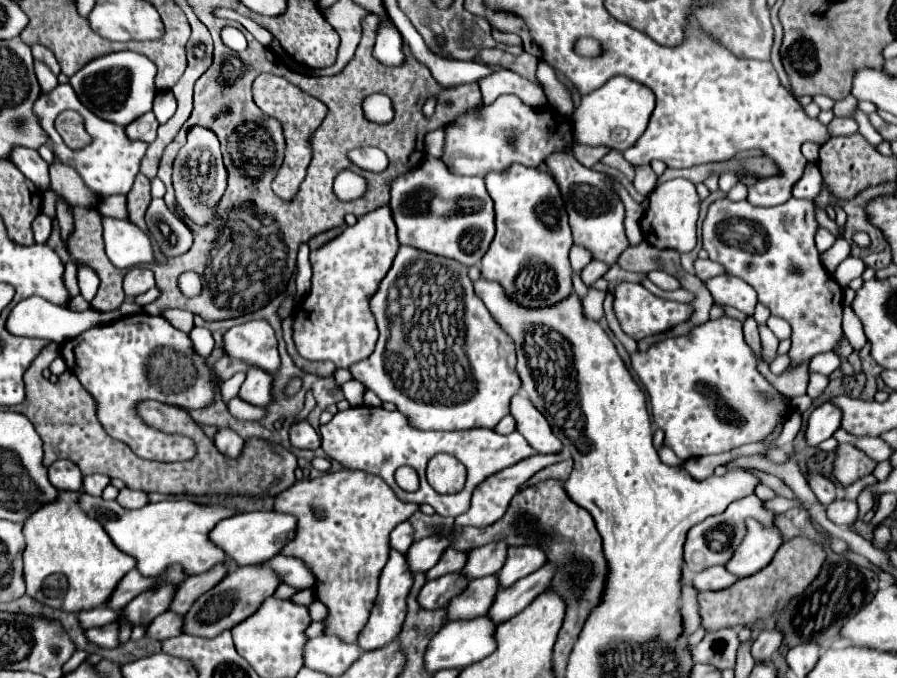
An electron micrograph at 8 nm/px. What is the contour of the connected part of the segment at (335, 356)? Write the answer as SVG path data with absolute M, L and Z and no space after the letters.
M384 205L310 253L312 287L292 313L294 343L304 359L334 361L336 367L350 369L350 365L372 355L378 327L370 311L370 297L392 267L398 247L396 225L390 207Z

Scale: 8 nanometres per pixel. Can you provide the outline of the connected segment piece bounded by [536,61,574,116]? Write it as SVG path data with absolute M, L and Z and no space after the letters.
M540 61L538 63L536 79L540 81L540 85L542 85L542 89L544 89L546 97L548 97L550 106L562 115L571 116L574 112L571 95L566 87L558 81L554 69L546 61Z

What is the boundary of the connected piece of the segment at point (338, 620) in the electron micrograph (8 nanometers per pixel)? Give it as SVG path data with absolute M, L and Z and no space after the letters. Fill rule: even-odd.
M338 471L338 473L328 473L320 475L316 479L304 479L296 481L292 487L282 491L276 497L276 511L284 511L290 515L298 517L298 529L296 529L296 539L290 541L282 553L284 555L296 555L300 557L316 575L316 599L320 599L330 615L326 619L326 633L336 635L346 643L358 641L358 633L366 625L370 611L376 601L376 591L378 591L378 579L380 571L388 561L388 549L390 549L390 531L406 521L412 513L418 511L416 503L406 503L400 501L394 491L376 475L364 473L364 471ZM314 509L322 509L326 513L324 519L314 517Z

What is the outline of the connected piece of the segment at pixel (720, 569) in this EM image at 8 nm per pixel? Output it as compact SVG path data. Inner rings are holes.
M714 565L706 571L700 571L694 577L694 587L698 591L720 591L720 589L726 589L726 587L734 585L738 579L740 577L730 575L730 571L726 571L724 565Z

